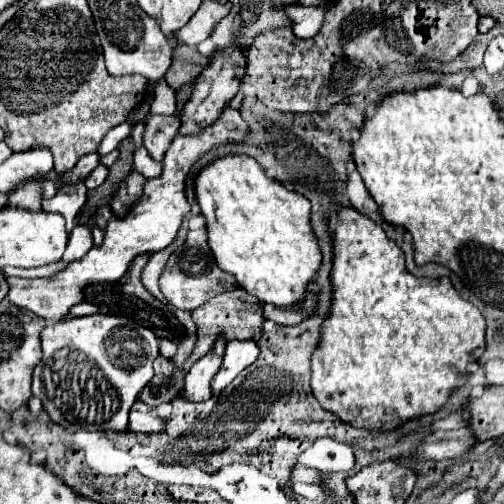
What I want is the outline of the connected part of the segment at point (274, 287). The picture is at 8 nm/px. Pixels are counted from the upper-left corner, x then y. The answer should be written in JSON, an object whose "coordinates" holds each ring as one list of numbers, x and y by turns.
{"coordinates":[[228,155,210,163,200,171,194,185,202,215,208,221,208,243,218,267,234,275,238,285,244,287,246,293,258,297,262,303,272,303,274,307,282,309,300,303,308,291,310,281,322,265,318,237,310,225,310,201,266,177,262,167,246,155]]}

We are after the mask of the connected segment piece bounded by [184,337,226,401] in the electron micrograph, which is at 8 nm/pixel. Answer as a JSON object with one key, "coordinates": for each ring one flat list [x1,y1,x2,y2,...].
{"coordinates":[[218,337,214,347,204,357,200,357,196,363,192,363,186,375,186,385,184,385,184,397,188,401,212,399,212,379,214,379,214,373,218,373,222,365,224,347,226,347,226,341]]}

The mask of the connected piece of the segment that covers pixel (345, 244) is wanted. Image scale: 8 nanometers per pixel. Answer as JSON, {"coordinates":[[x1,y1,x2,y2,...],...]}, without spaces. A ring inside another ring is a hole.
{"coordinates":[[346,207,336,209,334,219,330,221,330,229,334,229,334,269,332,269,334,303,332,303,332,313,324,321,324,327,322,327,322,343,318,345,318,349,312,355,312,393,314,393,314,397,318,399,322,409,334,413,342,423,350,423,358,429,368,429,368,431,394,431,396,427,404,425,406,421,414,421,414,419,420,419,422,415,432,415,436,411,440,411,448,403,450,395,466,383,468,365,476,363,482,357,482,353,486,351,486,321,484,321,480,309,474,307,472,303,464,301,454,291,448,277,432,281,432,279,418,279,418,277,410,275,404,265,404,253,398,249,398,245,386,237,386,233,382,231,382,227,378,223,364,217,356,209,346,209]]}

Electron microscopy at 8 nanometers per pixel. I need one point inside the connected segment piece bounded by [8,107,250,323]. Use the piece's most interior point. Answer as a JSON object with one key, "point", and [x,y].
{"point":[152,224]}

